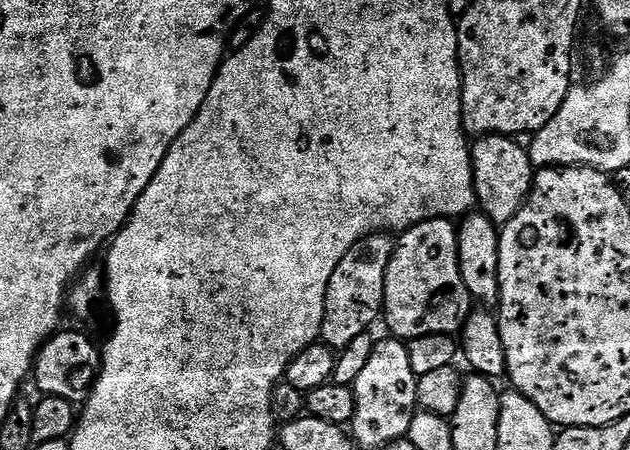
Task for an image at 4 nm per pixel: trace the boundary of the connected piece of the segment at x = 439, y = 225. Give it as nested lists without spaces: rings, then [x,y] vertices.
[[[440,217],[412,225],[396,238],[391,263],[387,267],[385,280],[385,307],[383,320],[392,336],[409,342],[419,339],[419,335],[460,334],[465,320],[471,312],[471,298],[459,271],[459,251],[457,250],[457,225],[452,220]]]

